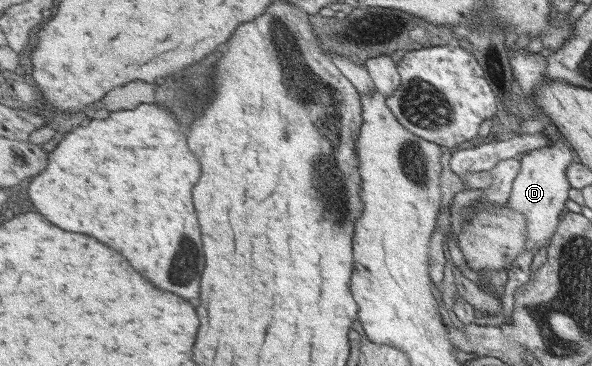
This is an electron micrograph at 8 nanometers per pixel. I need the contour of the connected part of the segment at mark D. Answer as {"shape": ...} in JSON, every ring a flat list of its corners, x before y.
{"shape":[[552,129,548,130,548,133,545,134,547,137,551,137,548,144,523,155,521,173,517,174,513,189,506,200,507,207,527,216,528,228,525,250,539,250,539,248,549,245,561,222,559,218,567,212,565,201,567,200,569,182,565,178,565,171,571,162,576,161,576,156,564,136]]}

